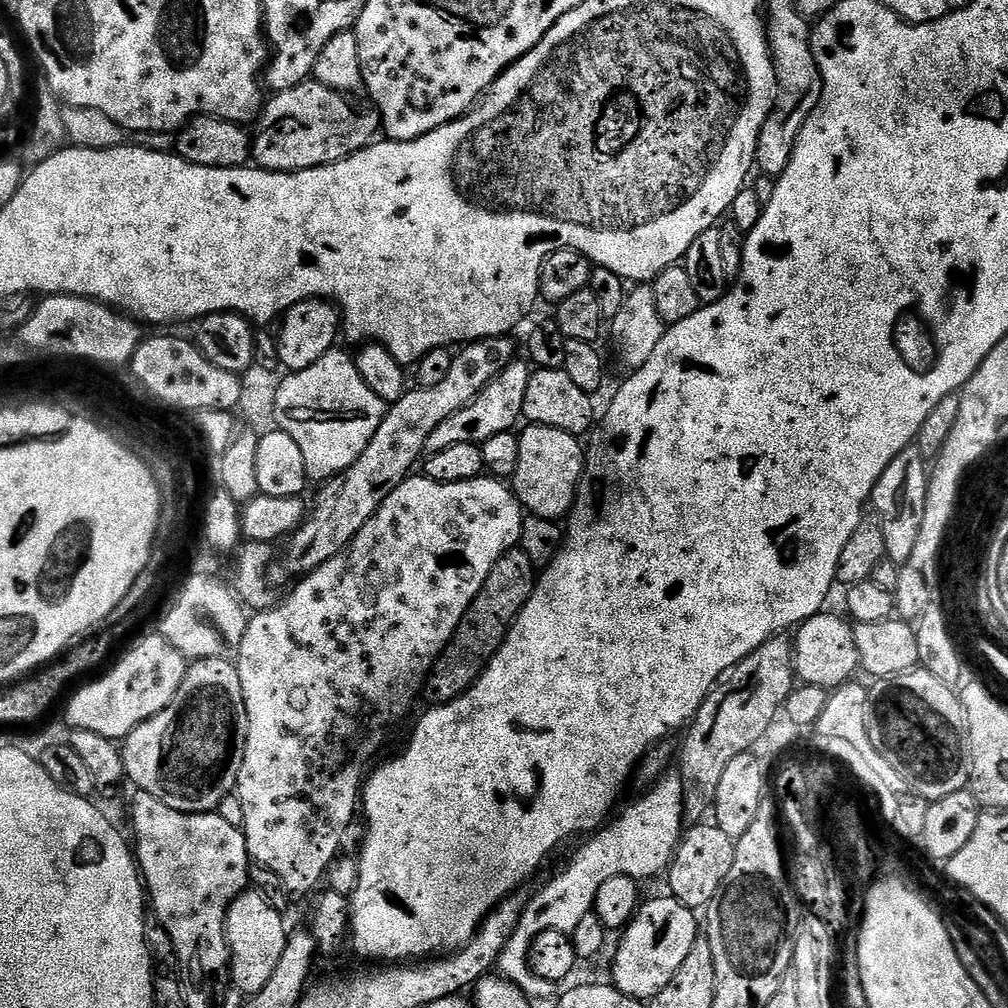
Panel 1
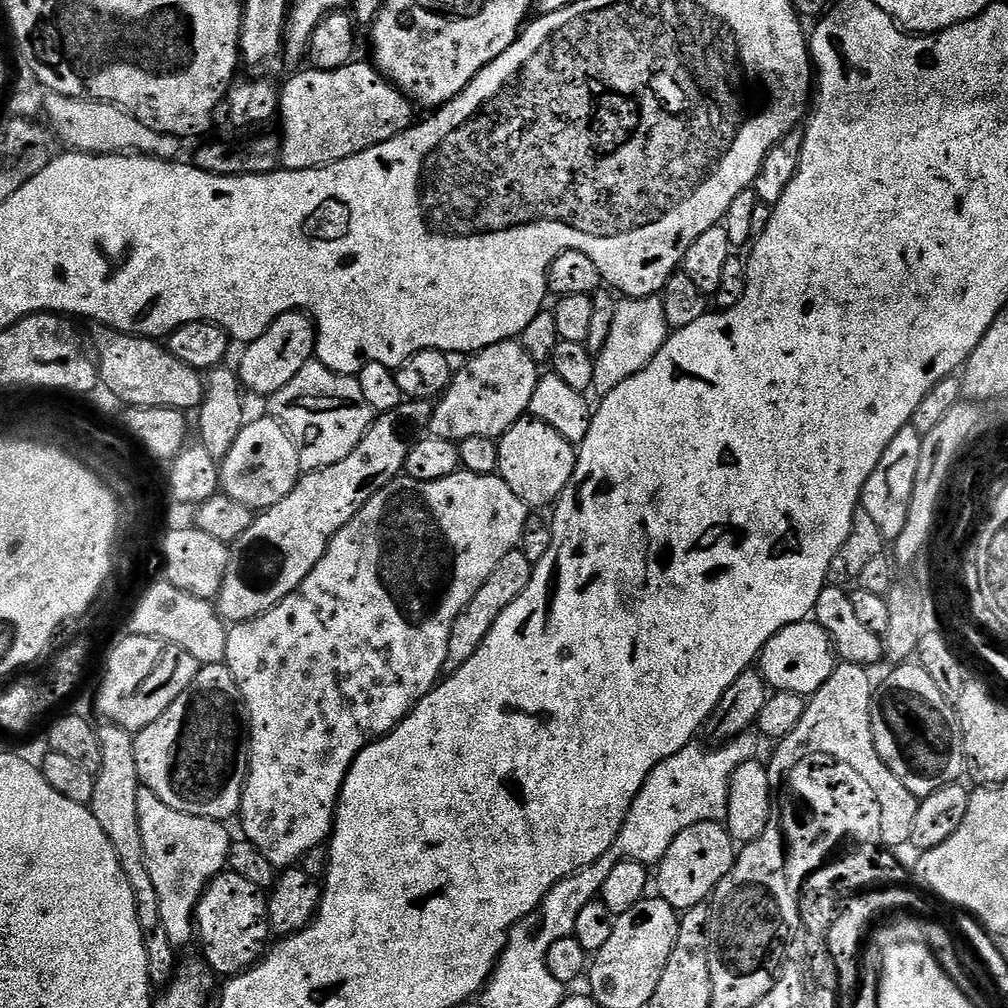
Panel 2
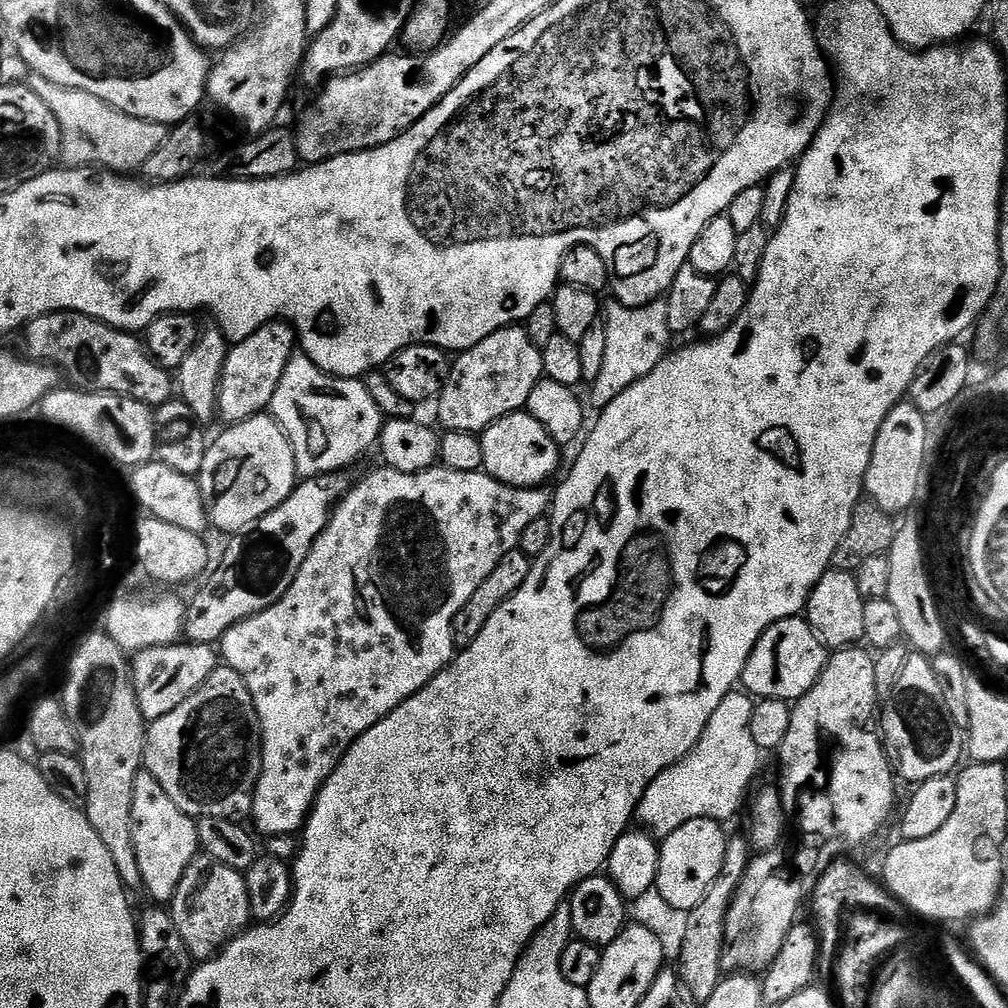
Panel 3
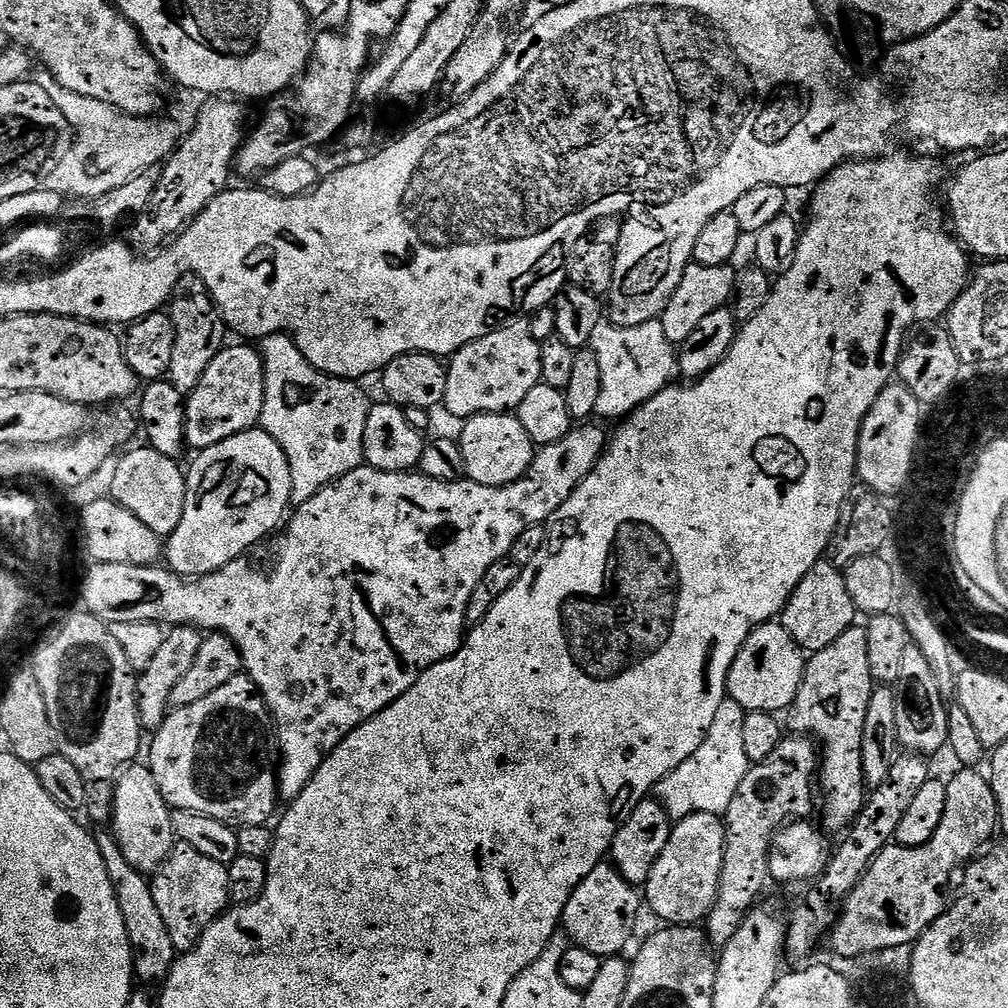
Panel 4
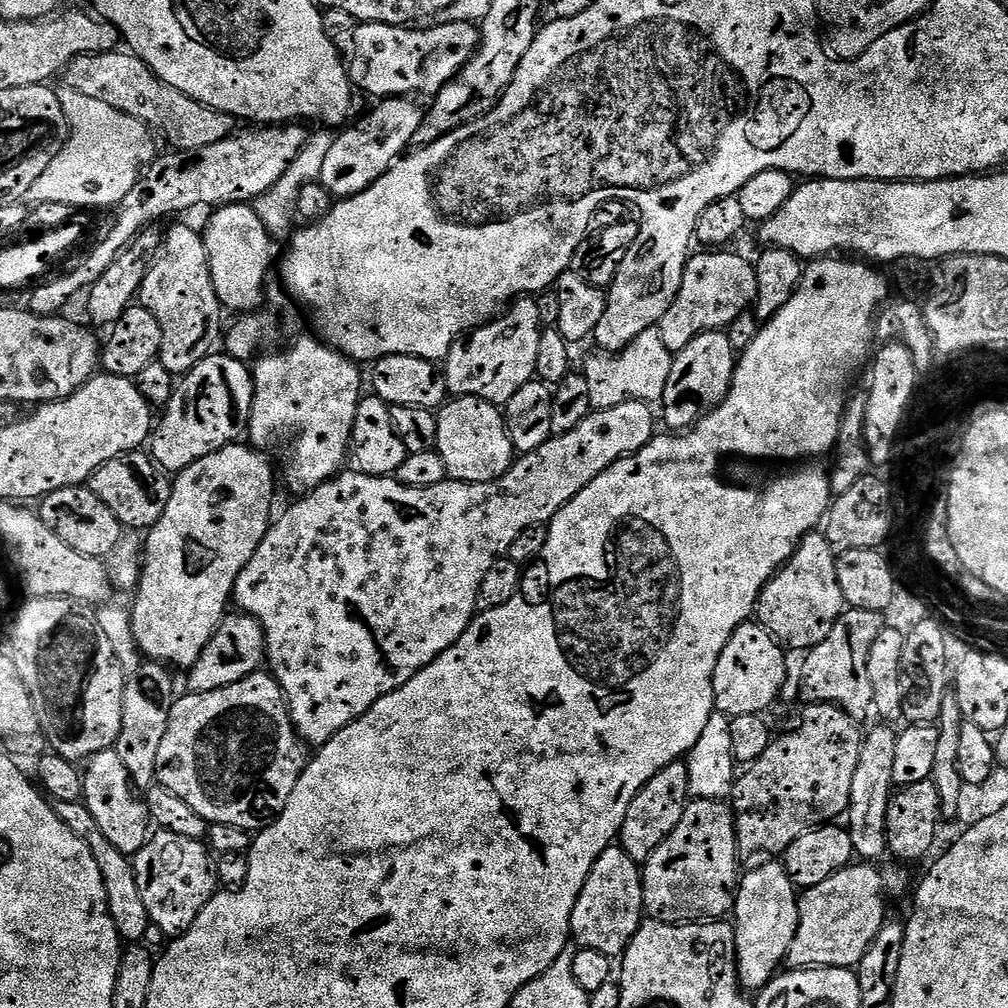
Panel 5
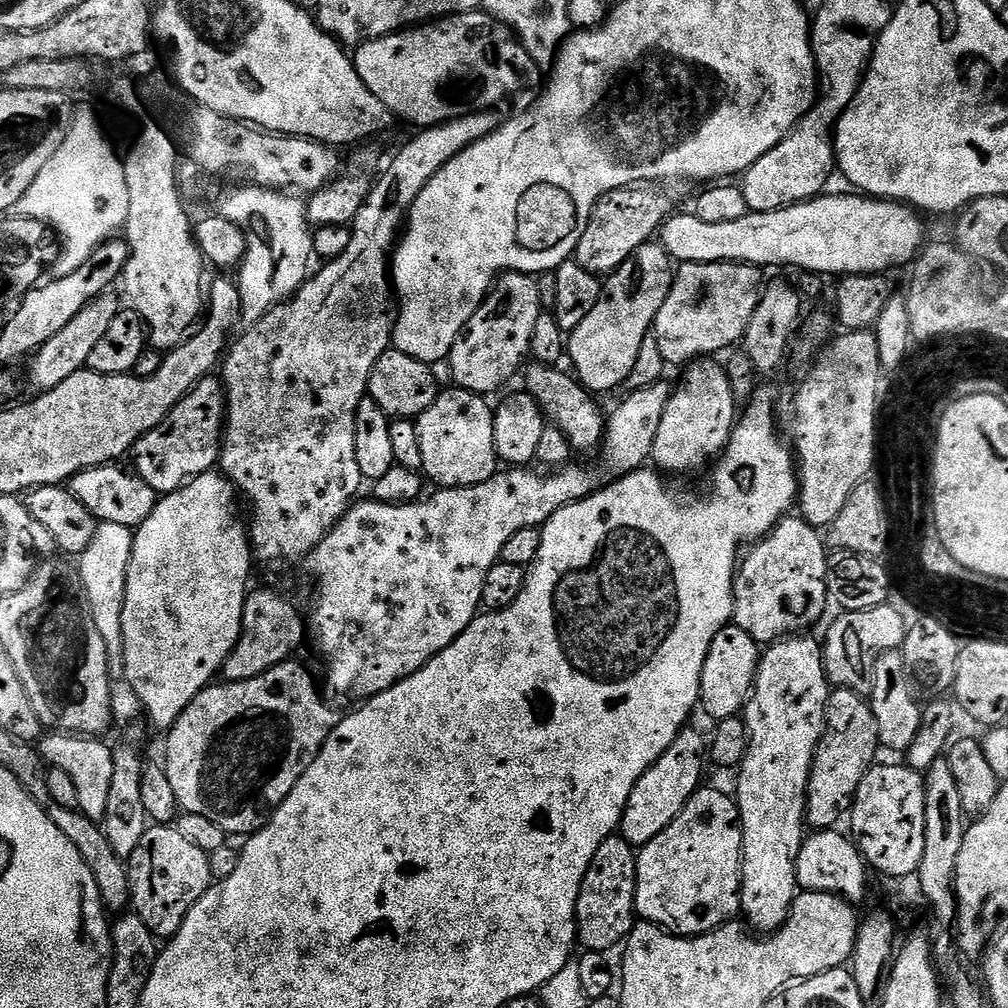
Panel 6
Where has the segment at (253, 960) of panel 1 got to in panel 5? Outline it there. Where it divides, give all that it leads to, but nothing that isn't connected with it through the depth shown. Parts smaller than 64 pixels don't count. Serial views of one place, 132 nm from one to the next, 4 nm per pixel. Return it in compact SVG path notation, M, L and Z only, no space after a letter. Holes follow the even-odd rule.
M163 830L149 835L146 846L131 857L132 869L138 882L138 894L146 906L151 927L167 938L182 936L194 918L202 914L206 902L217 894L216 860L204 840L182 838Z

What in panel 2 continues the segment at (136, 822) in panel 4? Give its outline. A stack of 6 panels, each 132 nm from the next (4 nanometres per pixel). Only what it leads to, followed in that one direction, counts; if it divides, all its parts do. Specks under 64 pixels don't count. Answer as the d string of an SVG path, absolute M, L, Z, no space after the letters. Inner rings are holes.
M141 786L138 790L138 822L142 826L142 846L146 850L146 870L150 870L150 879L154 882L154 890L158 890L158 907L162 909L162 926L166 926L166 934L170 937L172 947L183 950L188 943L193 943L196 931L196 907L204 897L204 889L221 872L228 868L228 855L232 849L233 837L223 823L210 818L198 818L190 814L182 814L170 806L166 806L154 794L154 790Z

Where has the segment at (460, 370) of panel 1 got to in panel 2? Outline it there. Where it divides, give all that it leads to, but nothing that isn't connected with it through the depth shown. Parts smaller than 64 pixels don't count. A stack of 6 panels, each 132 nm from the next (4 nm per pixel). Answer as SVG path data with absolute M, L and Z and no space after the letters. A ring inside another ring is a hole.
M405 399L399 408L379 413L368 427L368 433L364 435L362 442L358 442L358 446L354 446L354 450L350 450L350 454L346 454L342 462L334 462L334 466L320 468L317 472L304 472L294 490L290 490L290 494L286 494L282 502L263 509L253 519L250 530L246 530L246 534L242 534L242 538L234 542L234 570L224 577L214 601L220 617L229 625L235 626L265 616L291 592L299 592L310 570L314 570L314 566L322 562L334 534L338 534L338 530L342 530L342 526L346 526L346 522L350 522L350 518L354 518L354 514L358 514L360 507L370 502L370 498L374 498L378 490L390 486L390 482L397 480L403 473L406 456L410 454L412 445L428 432L432 410L433 405L429 401Z

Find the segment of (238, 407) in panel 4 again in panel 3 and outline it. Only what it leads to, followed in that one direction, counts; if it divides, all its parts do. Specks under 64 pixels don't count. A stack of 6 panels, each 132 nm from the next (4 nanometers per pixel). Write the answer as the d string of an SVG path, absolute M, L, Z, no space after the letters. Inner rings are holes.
M273 322L259 328L241 344L232 344L228 357L220 372L220 393L218 394L218 416L225 425L241 424L252 416L261 415L271 405L274 390L282 382L282 374L294 355L298 337L284 322Z

